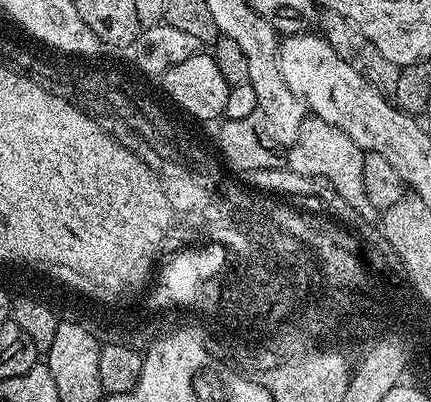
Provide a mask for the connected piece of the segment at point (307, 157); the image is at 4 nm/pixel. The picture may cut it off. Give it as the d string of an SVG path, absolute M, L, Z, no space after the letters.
M307 116L302 122L297 142L289 147L289 150L291 152L289 170L300 172L300 176L326 178L332 184L332 188L338 196L346 201L346 205L350 207L355 215L371 213L372 207L366 195L366 189L364 188L364 160L366 159L366 154L355 144L352 136L348 136L340 128L328 124L322 118Z

